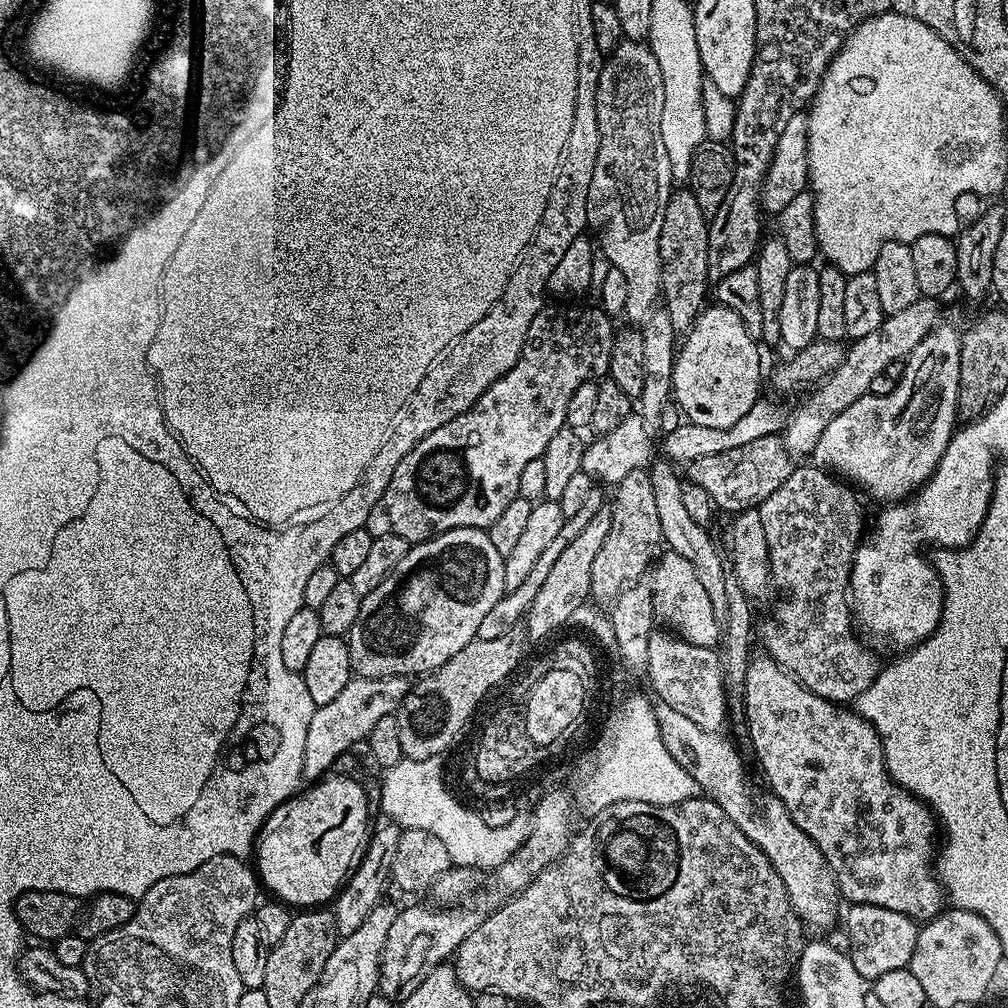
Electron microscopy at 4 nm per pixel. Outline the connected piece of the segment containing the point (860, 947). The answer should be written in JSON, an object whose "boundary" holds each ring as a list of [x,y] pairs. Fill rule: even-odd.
{"boundary":[[[854,904],[847,909],[848,912],[848,957],[854,962],[854,970],[862,974],[865,982],[882,978],[890,970],[906,968],[914,954],[914,942],[918,942],[920,928],[917,921],[910,919],[906,914],[898,914],[898,910],[886,910],[886,906],[870,906],[869,904]]]}

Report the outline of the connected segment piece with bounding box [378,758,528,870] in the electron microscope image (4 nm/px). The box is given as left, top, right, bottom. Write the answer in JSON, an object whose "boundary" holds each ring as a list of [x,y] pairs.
{"boundary":[[[436,758],[411,760],[408,764],[399,760],[383,773],[379,786],[378,807],[388,815],[385,817],[391,823],[399,824],[401,829],[414,828],[434,834],[446,846],[455,867],[495,870],[512,859],[528,839],[525,821],[524,824],[520,820],[512,820],[509,824],[496,822],[493,828],[484,828],[472,812],[464,812],[464,808],[460,808],[444,788],[440,788],[440,764],[436,764]]]}

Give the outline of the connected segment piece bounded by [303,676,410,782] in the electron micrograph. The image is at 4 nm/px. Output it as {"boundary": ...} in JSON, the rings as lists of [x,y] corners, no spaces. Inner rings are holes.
{"boundary":[[[362,676],[353,678],[346,690],[342,690],[342,694],[334,698],[334,702],[319,705],[310,718],[310,730],[306,730],[303,779],[308,782],[319,781],[343,752],[351,752],[356,742],[367,740],[370,730],[374,730],[374,725],[381,718],[393,715],[400,707],[409,687],[409,681],[403,676],[377,680]]]}

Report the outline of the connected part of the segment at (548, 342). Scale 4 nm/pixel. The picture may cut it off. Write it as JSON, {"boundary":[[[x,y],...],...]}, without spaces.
{"boundary":[[[564,302],[551,304],[534,314],[534,322],[530,322],[530,330],[526,330],[528,340],[512,369],[494,381],[474,407],[446,422],[446,426],[438,426],[438,430],[426,434],[426,438],[419,440],[410,454],[398,462],[386,490],[382,490],[382,498],[378,498],[374,510],[370,510],[366,525],[369,534],[398,534],[398,538],[406,538],[409,545],[414,545],[455,528],[486,530],[498,514],[510,506],[512,499],[520,495],[518,481],[522,479],[522,469],[529,462],[541,459],[550,438],[565,427],[566,406],[570,406],[574,390],[587,380],[607,377],[610,366],[613,317],[599,306],[567,308]]]}

